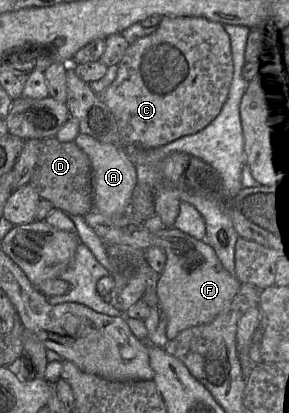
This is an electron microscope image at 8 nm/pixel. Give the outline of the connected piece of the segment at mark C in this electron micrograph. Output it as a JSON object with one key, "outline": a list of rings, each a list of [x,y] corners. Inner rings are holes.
{"outline":[[[166,16],[155,32],[129,44],[115,80],[99,97],[113,114],[125,147],[157,148],[210,124],[227,99],[232,76],[230,38],[223,24],[203,17]]]}

